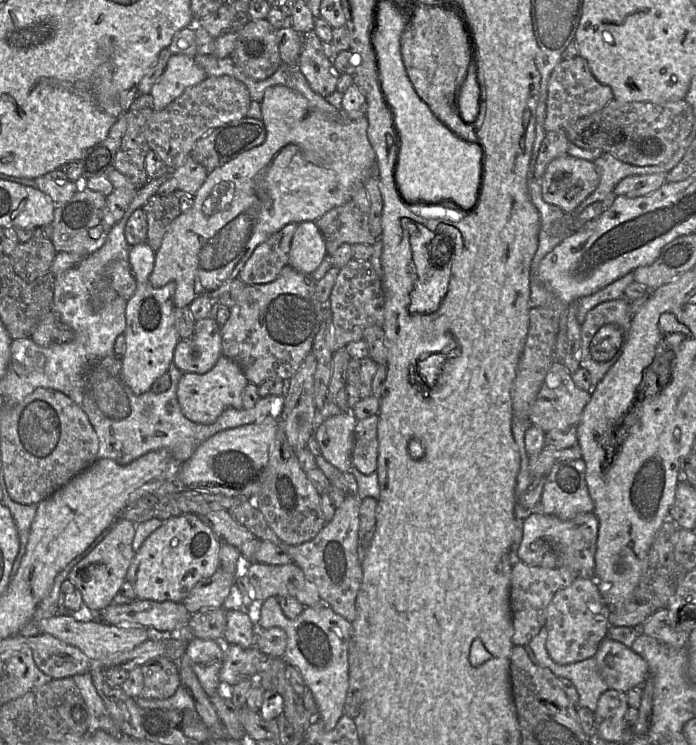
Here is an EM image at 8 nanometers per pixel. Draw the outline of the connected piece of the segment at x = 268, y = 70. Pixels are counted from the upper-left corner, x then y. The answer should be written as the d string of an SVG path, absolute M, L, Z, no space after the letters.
M267 19L250 20L230 55L235 66L257 81L273 75L282 63L276 32Z

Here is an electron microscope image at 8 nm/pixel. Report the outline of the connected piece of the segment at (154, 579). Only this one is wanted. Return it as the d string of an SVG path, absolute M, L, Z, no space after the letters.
M182 514L171 517L150 534L135 553L126 580L132 584L137 596L136 599L182 602L200 580L212 576L220 568L221 544L221 540L200 516Z

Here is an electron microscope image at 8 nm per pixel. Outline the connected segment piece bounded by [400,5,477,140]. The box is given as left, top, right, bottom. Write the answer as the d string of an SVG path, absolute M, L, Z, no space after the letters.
M422 6L408 16L400 46L408 78L420 99L458 137L477 140L473 127L463 121L456 105L457 94L471 67L467 42L457 19L436 7Z

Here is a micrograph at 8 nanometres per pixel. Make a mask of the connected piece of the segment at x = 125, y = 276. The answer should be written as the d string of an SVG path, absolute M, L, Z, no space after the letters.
M114 260L90 287L90 304L94 312L100 312L117 297L128 301L135 291L136 278L129 261Z

